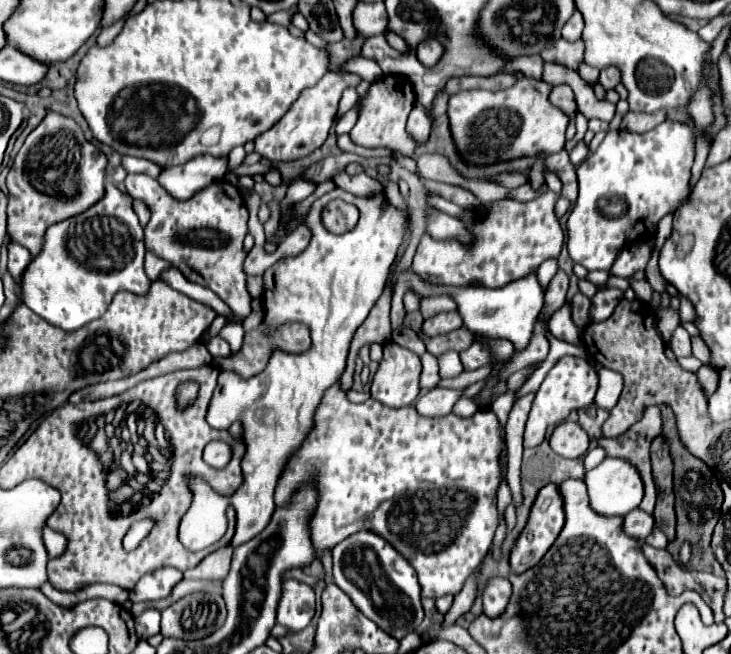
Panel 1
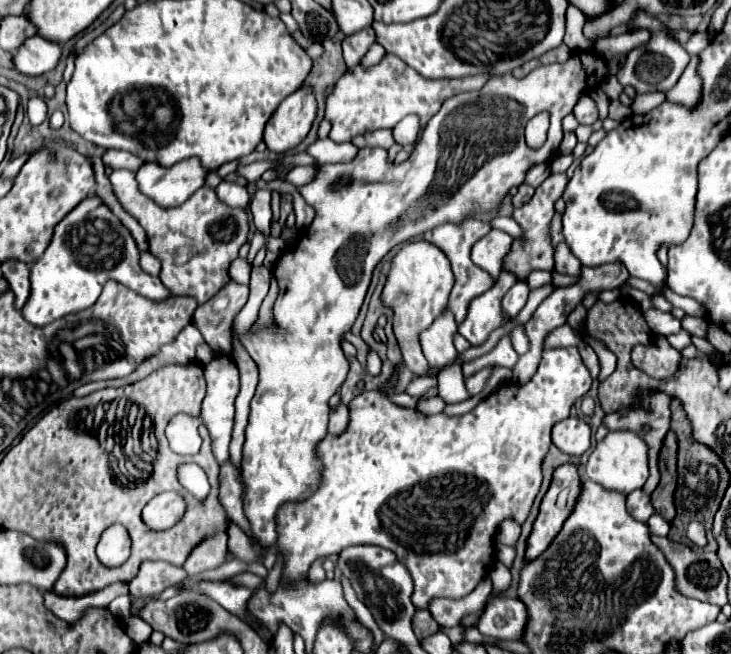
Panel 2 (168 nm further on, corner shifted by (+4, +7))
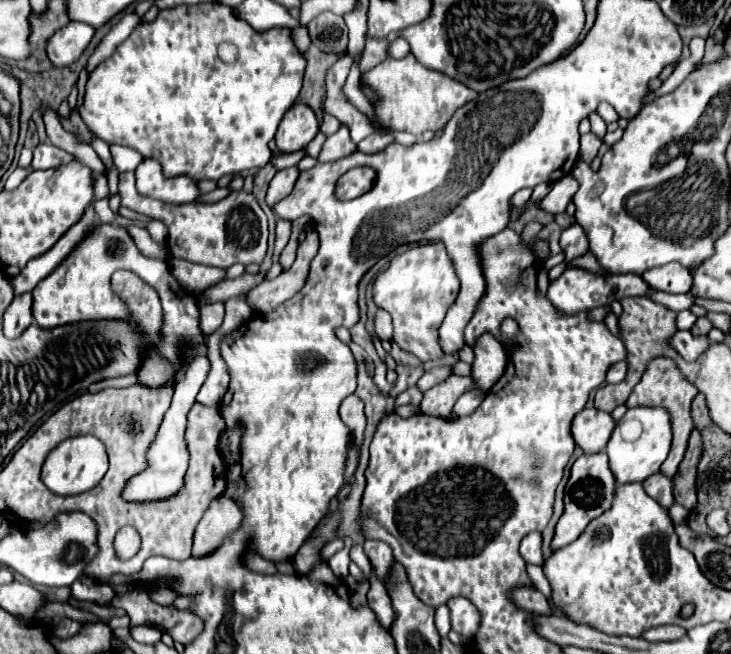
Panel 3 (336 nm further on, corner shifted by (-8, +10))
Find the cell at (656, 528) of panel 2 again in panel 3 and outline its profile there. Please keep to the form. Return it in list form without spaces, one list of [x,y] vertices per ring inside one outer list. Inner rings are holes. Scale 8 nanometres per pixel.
[[[672,504],[672,508],[668,510],[668,514],[670,514],[670,520],[672,520],[674,526],[686,522],[686,518],[688,518],[688,510],[684,506],[680,506],[680,504]]]

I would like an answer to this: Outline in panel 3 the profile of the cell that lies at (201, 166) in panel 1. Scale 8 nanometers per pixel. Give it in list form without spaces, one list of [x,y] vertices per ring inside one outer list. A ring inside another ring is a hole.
[[[156,160],[140,162],[136,168],[136,188],[140,194],[168,204],[186,204],[200,196],[196,180],[188,180],[188,176],[166,178]]]

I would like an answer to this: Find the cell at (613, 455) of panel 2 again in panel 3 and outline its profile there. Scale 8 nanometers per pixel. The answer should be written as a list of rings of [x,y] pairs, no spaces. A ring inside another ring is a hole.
[[[630,408],[624,414],[624,420],[616,424],[610,442],[606,446],[606,454],[610,460],[610,470],[616,476],[618,484],[628,484],[628,482],[644,482],[646,478],[654,476],[660,470],[660,464],[666,460],[668,450],[670,450],[670,440],[672,440],[672,430],[670,430],[670,416],[664,408]],[[626,420],[638,420],[642,426],[642,434],[636,440],[626,440],[622,436],[622,422]]]

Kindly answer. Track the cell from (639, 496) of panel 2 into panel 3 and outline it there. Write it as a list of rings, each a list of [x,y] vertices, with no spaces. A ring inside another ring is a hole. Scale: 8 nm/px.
[[[654,474],[650,476],[648,480],[644,480],[644,490],[650,498],[654,498],[664,510],[668,510],[672,504],[674,504],[674,498],[672,498],[672,480],[666,478],[664,474]]]

